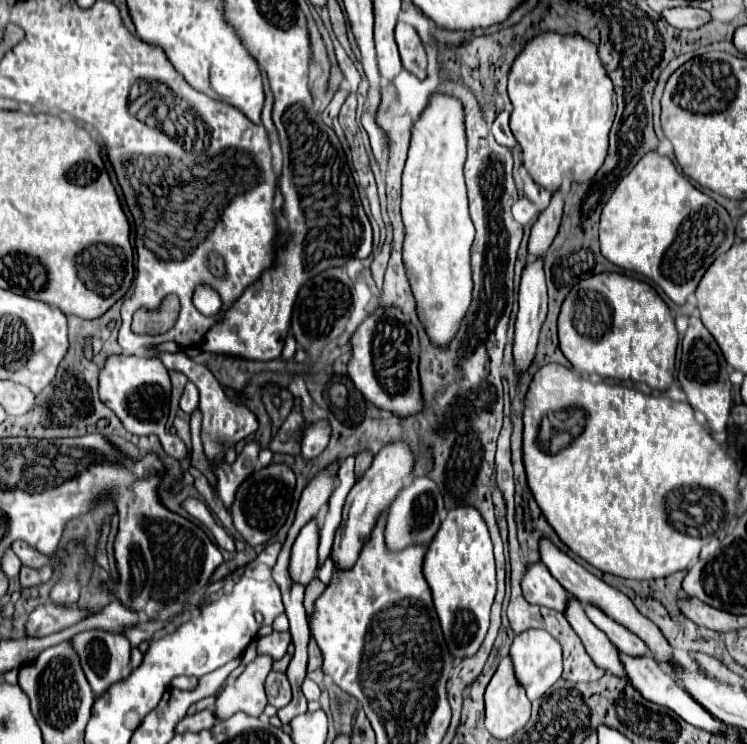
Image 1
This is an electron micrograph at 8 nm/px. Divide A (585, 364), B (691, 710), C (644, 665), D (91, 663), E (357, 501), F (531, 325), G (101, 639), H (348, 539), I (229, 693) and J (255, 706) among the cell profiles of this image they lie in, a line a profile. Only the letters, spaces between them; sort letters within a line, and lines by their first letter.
A
B C
D G
E H
F
I J

